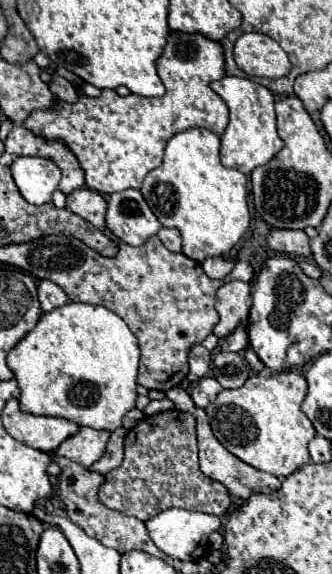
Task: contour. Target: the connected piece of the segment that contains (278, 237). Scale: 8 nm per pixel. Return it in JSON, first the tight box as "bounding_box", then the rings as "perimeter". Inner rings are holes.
{"bounding_box":[268,229,310,259],"perimeter":[[[272,229],[272,233],[268,235],[268,247],[284,253],[284,255],[296,255],[296,257],[306,257],[310,259],[310,239],[304,231],[280,231],[280,229]]]}

